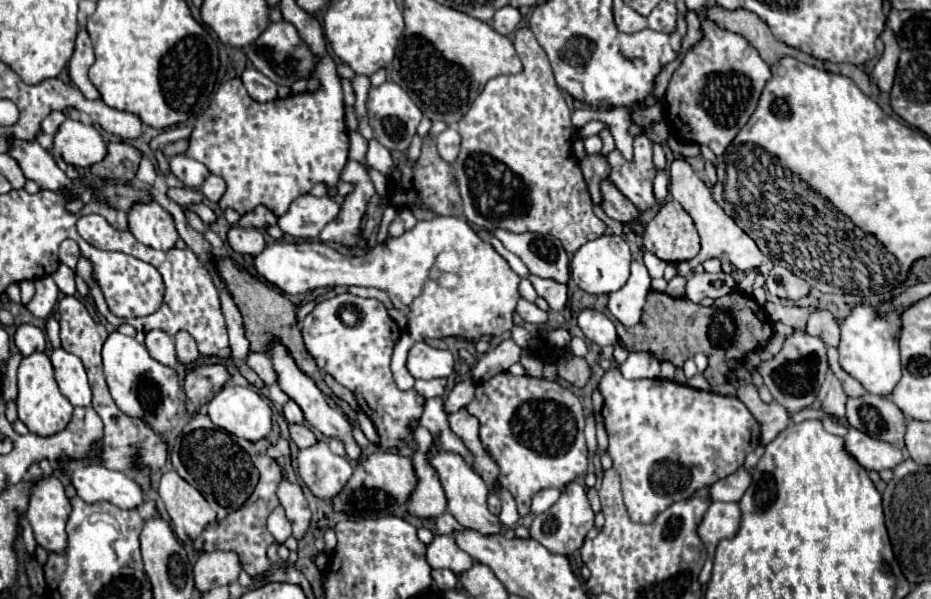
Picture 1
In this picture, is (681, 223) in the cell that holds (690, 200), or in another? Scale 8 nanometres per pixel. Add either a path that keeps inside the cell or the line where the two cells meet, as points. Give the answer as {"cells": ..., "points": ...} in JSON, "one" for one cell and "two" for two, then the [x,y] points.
{"cells":"two","points":[[671,199],[675,199],[689,213],[700,236],[700,252],[697,256],[692,260],[678,262],[677,264]]}

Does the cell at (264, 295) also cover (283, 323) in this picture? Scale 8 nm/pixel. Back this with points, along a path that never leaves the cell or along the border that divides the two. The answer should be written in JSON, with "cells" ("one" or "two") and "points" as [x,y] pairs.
{"cells":"one","points":[[271,309]]}

